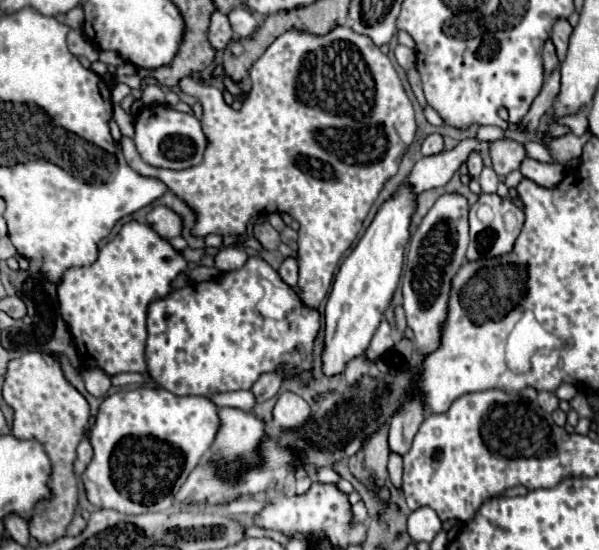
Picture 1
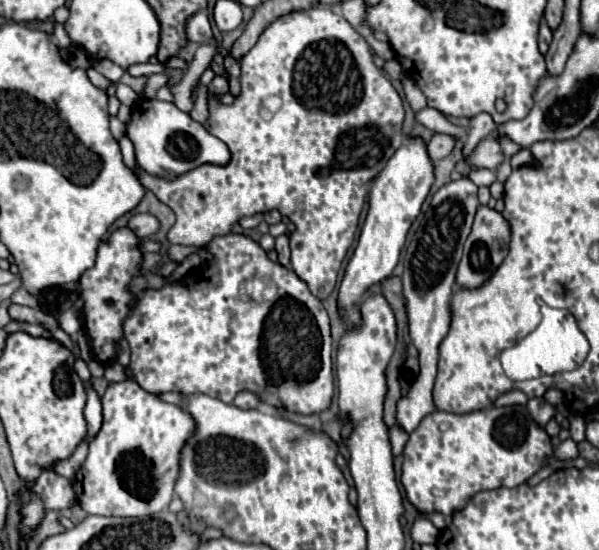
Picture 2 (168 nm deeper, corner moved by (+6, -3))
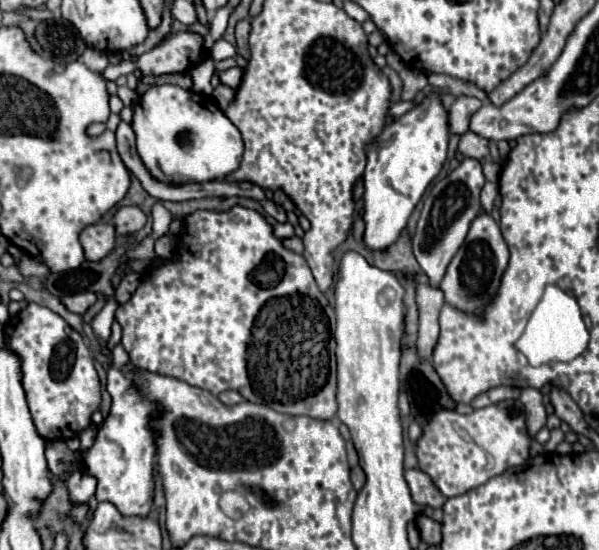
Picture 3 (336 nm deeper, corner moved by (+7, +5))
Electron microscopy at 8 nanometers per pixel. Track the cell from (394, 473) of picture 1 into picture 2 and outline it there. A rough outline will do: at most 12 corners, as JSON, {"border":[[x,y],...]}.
{"border":[[398,426],[390,430],[392,454],[400,456],[408,434]]}

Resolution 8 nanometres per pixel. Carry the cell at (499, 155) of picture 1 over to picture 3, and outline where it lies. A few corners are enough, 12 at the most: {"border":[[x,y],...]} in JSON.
{"border":[[461,134],[459,152],[475,160],[489,156],[489,140]]}

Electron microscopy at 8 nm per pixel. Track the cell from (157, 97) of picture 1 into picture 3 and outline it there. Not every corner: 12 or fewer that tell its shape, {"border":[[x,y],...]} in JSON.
{"border":[[203,60],[189,74],[193,92],[211,96],[215,60]]}

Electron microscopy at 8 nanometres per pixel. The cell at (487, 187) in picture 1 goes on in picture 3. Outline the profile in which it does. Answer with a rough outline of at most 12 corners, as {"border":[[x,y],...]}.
{"border":[[487,182],[481,190],[483,212],[493,210],[497,184]]}

